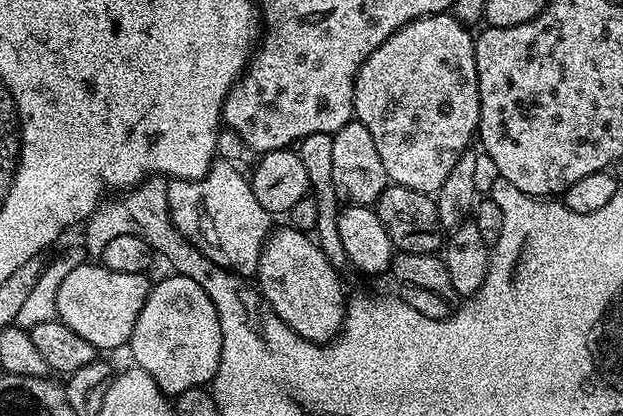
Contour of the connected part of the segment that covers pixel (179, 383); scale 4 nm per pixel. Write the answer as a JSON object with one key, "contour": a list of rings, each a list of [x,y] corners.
{"contour":[[[169,275],[163,281],[155,280],[150,287],[150,294],[134,324],[134,330],[128,342],[128,350],[134,356],[133,364],[148,375],[152,375],[155,383],[167,395],[177,395],[189,389],[201,389],[213,382],[216,371],[220,367],[220,319],[216,315],[216,307],[212,307],[212,299],[204,295],[204,287],[187,277]]]}

